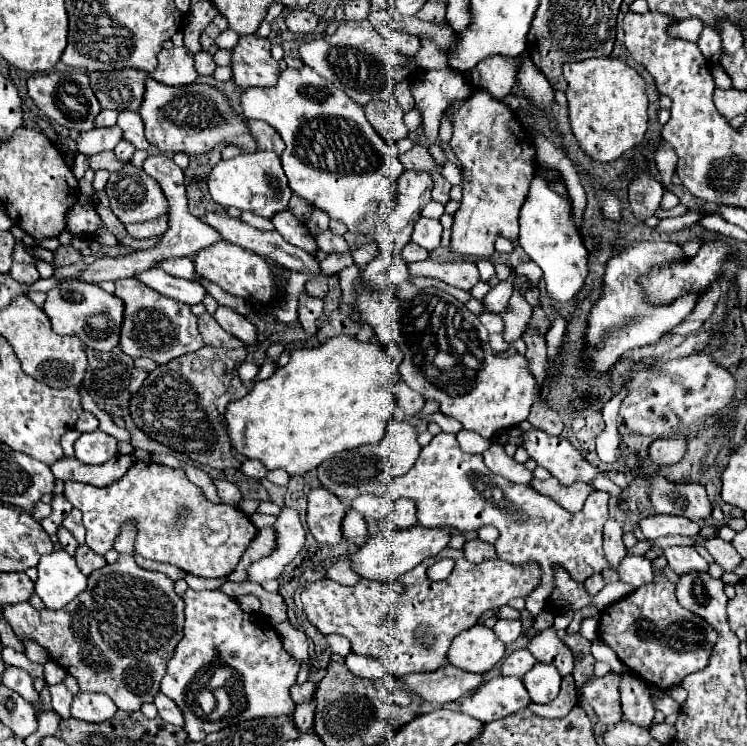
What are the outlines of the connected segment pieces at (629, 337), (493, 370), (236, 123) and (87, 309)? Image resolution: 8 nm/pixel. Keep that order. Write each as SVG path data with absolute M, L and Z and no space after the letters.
M657 241L657 243L631 243L609 259L603 279L603 297L591 309L585 333L589 345L585 349L585 357L591 361L593 373L607 371L631 349L657 343L671 327L679 325L685 317L691 315L693 307L697 305L693 297L679 297L677 301L673 301L673 305L655 307L649 305L645 297L641 297L641 287L637 285L637 277L649 273L653 265L671 265L673 261L677 261L677 257L685 257L683 249L677 243Z
M405 169L397 183L397 197L391 201L385 223L379 233L379 255L369 261L359 271L359 283L353 287L353 311L359 315L359 323L373 329L375 341L385 347L399 347L403 351L403 361L399 363L401 379L421 393L425 399L437 399L441 403L441 413L455 417L463 429L475 431L485 439L491 439L499 431L507 431L517 427L521 421L527 419L533 401L537 399L539 389L535 387L533 375L527 369L527 361L523 355L515 353L507 359L499 359L491 353L487 329L481 325L479 317L473 315L461 301L453 295L435 289L435 287L415 287L409 281L407 261L401 257L403 247L411 241L411 229L415 221L421 217L421 209L431 201L433 179L427 171L411 171Z
M147 77L139 115L145 123L147 141L159 151L205 153L221 143L239 145L243 151L257 151L257 145L253 145L253 137L245 133L245 121L239 119L233 113L229 101L209 85L193 83L183 87L167 87Z
M77 279L61 281L59 287L53 287L51 291L47 291L43 311L51 319L53 331L59 335L77 335L87 347L95 351L109 351L119 345L123 301L115 295L105 293L95 283L83 283Z

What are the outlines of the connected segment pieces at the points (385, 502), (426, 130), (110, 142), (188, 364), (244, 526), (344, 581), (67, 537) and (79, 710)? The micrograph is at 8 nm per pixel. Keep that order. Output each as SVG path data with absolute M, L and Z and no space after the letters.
M361 495L361 497L355 497L351 501L351 507L355 511L359 511L365 519L385 519L391 511L393 511L393 501L381 497L381 495Z
M445 67L441 71L423 71L411 79L411 95L423 117L421 129L427 139L437 139L441 113L455 99L473 95L473 87L465 75Z
M109 127L109 129L91 129L87 133L79 133L77 137L77 149L83 155L93 155L99 151L111 151L121 141L121 129Z
M203 345L199 351L181 355L165 365L157 365L141 389L131 399L129 411L135 425L151 439L167 445L169 449L187 455L199 465L213 469L239 469L227 433L225 405L237 401L249 389L237 375L239 365L245 361L247 351Z
M135 461L119 481L107 487L65 481L63 495L83 513L87 547L95 553L105 555L113 548L121 527L127 521L133 521L137 529L135 551L139 555L177 565L185 573L207 579L233 573L257 533L249 517L237 507L207 501L201 489L187 479L183 469L173 469L153 461Z
M341 559L341 561L333 563L327 569L327 579L335 581L335 583L341 583L341 585L355 585L359 581L359 577L353 571L349 571L349 561L347 559Z
M59 527L59 531L57 531L57 539L59 539L59 543L63 545L63 549L69 551L69 555L75 553L75 549L77 549L77 541L75 541L75 537L73 537L65 527Z
M77 693L71 703L71 715L87 723L103 723L115 715L117 707L109 695L101 693Z

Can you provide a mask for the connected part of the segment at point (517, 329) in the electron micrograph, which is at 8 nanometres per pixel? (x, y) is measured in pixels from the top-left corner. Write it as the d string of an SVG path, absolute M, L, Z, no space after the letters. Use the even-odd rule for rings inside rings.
M513 283L513 297L511 297L511 309L501 313L503 321L505 321L505 329L503 329L503 337L507 343L519 339L525 329L527 329L527 321L531 319L531 305L525 301L525 297L519 293L517 285Z

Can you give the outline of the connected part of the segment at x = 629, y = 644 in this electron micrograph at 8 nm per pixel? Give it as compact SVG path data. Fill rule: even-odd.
M657 571L651 583L641 585L623 601L609 605L599 617L597 635L617 653L621 663L635 677L661 691L667 691L679 685L687 675L705 669L713 645L717 643L715 627L677 603L675 585L663 571Z

